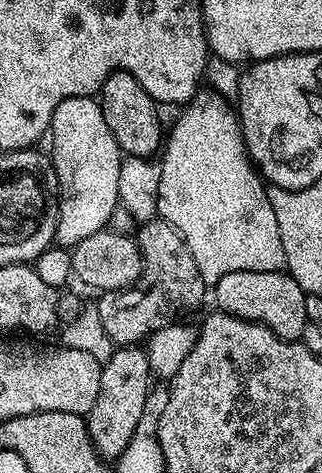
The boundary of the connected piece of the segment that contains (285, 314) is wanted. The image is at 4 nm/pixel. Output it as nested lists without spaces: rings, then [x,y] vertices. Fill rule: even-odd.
[[[277,270],[276,272],[228,272],[213,287],[212,294],[218,297],[217,309],[223,314],[231,314],[249,322],[261,322],[276,336],[289,342],[301,339],[306,327],[306,313],[304,312],[305,294],[296,284],[296,280],[289,274]]]

